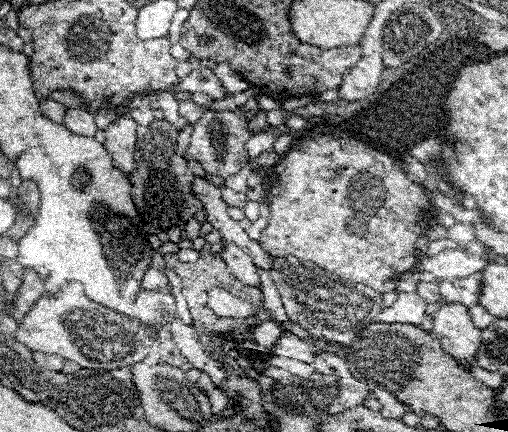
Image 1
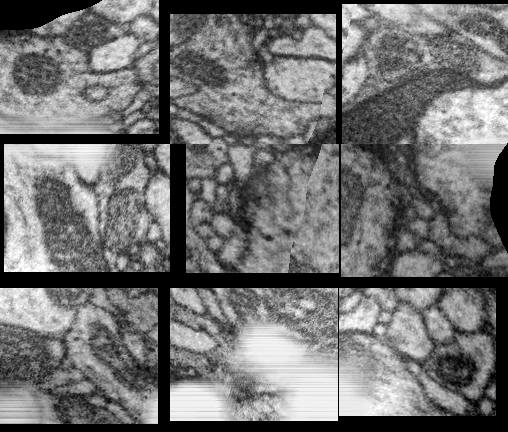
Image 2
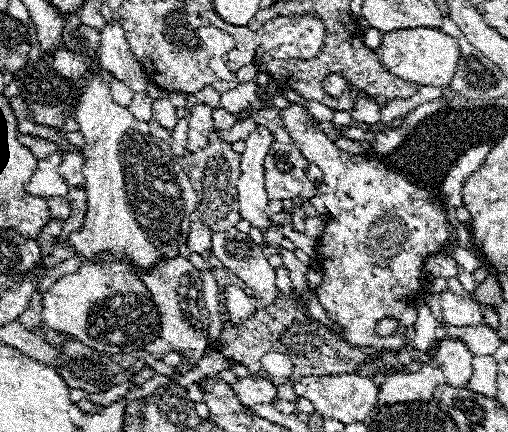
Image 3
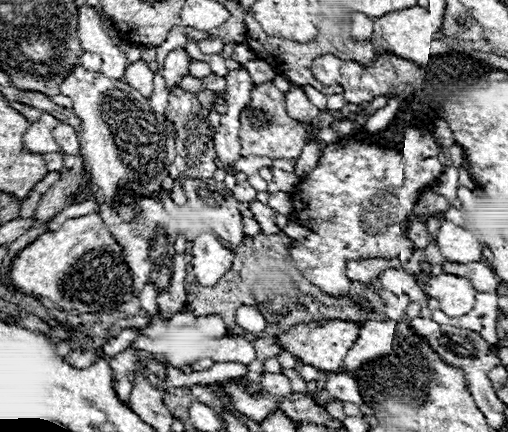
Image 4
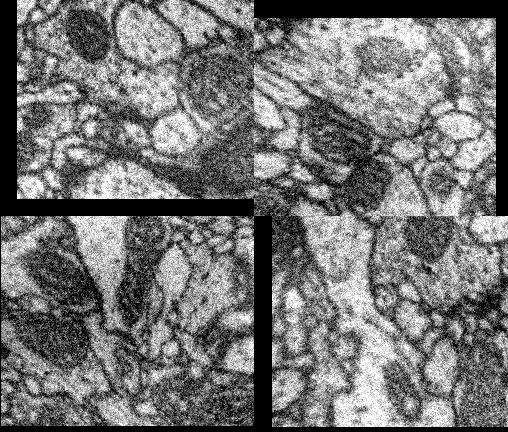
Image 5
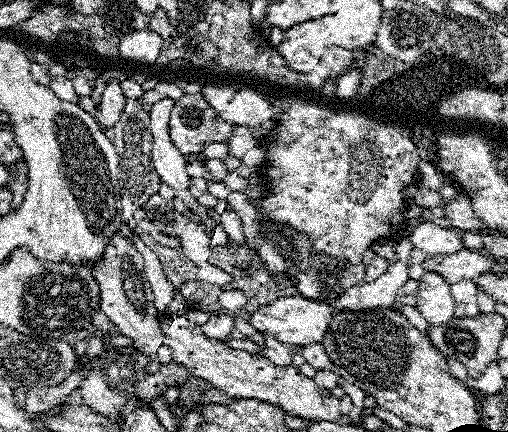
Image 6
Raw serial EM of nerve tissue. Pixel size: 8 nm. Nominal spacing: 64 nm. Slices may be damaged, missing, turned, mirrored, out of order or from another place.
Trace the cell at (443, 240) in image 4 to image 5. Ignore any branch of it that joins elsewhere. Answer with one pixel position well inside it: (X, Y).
(458, 126)

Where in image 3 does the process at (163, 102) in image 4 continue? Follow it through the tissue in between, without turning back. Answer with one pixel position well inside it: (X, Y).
(179, 140)

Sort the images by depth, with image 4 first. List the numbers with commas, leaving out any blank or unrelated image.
4, 3, 6, 2, 1, 5

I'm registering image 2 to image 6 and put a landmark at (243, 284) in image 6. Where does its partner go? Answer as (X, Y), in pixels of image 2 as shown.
(222, 349)

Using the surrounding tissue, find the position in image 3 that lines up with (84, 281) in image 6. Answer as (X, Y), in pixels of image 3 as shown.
(143, 302)

